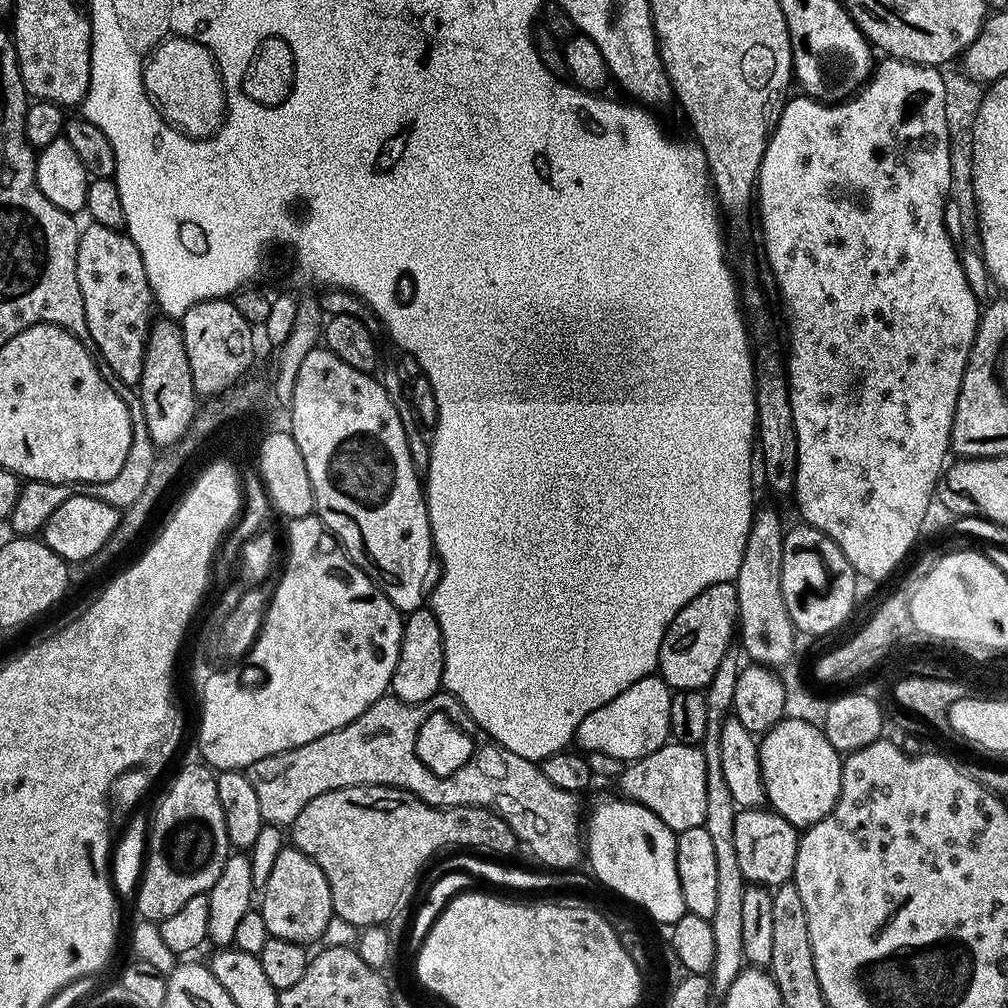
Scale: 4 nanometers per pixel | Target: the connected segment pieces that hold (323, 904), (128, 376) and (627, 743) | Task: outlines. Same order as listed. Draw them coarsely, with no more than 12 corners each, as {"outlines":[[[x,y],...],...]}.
{"outlines":[[[286,846],[258,900],[274,938],[312,946],[332,917],[330,882]],[[80,228],[91,347],[139,385],[154,297],[123,231]],[[653,674],[579,723],[573,743],[623,762],[670,740],[673,689]]]}

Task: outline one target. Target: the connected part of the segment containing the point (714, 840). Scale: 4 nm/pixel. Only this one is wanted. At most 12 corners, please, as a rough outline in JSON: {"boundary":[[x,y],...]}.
{"boundary":[[704,753],[704,828],[718,866],[713,993],[723,998],[746,968],[734,848],[738,811],[720,753]]}

